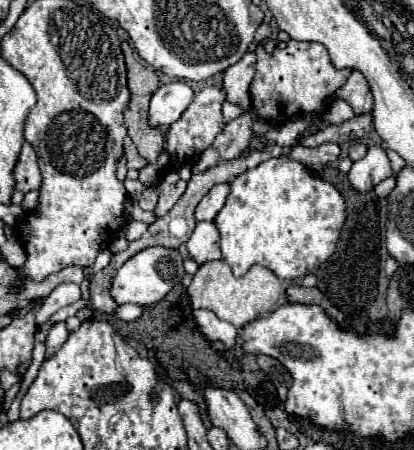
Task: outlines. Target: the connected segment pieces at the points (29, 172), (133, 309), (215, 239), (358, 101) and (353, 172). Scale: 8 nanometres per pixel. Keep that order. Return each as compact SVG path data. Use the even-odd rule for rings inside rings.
M24 142L22 152L18 156L18 162L14 166L14 180L16 180L16 190L20 192L30 192L40 188L40 170L36 164L36 154L28 142Z
M124 304L124 306L118 306L114 314L116 314L116 318L118 318L118 320L132 322L132 320L140 318L140 314L142 314L142 308L140 308L140 306L134 306L134 304Z
M212 220L208 222L196 222L194 234L186 242L190 258L202 266L204 262L220 260L220 232L216 230L216 224Z
M354 70L348 76L346 84L342 88L338 88L334 96L340 100L346 100L358 116L368 114L372 110L372 92L368 88L366 78L358 70Z
M370 146L368 154L362 160L356 160L348 172L348 180L350 184L364 192L374 188L376 184L380 184L384 178L390 178L392 166L390 160L386 156L386 148L384 146Z

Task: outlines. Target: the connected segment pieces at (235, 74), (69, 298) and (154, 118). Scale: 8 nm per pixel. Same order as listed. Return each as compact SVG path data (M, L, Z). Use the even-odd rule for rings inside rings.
M248 52L238 64L226 70L224 92L229 102L244 108L244 111L248 111L251 107L250 94L246 94L246 88L250 88L254 76L254 64L256 64L254 52Z
M60 284L52 290L52 294L44 300L40 310L36 312L36 324L44 324L56 310L80 300L80 286L78 284Z
M170 82L162 84L150 100L150 112L148 112L148 124L152 128L168 128L172 126L182 112L190 106L194 98L194 92L184 82Z

